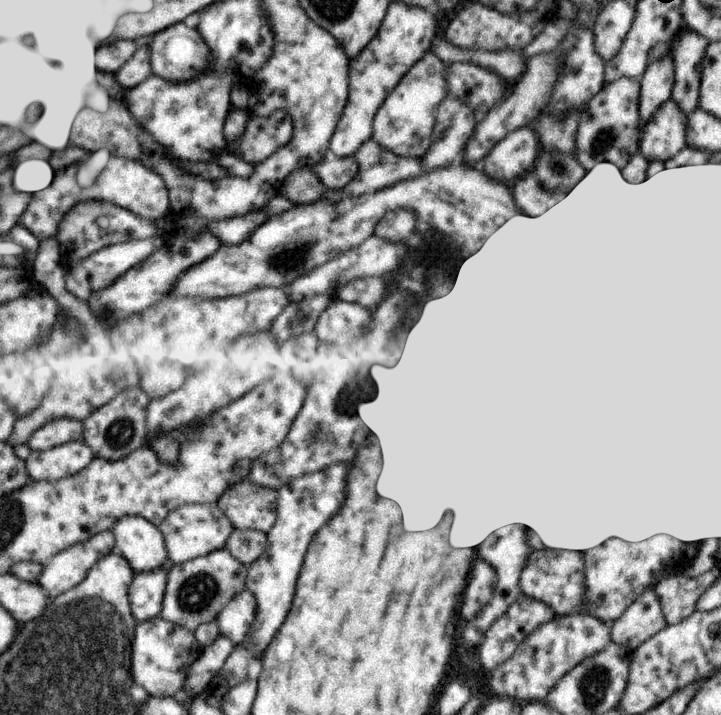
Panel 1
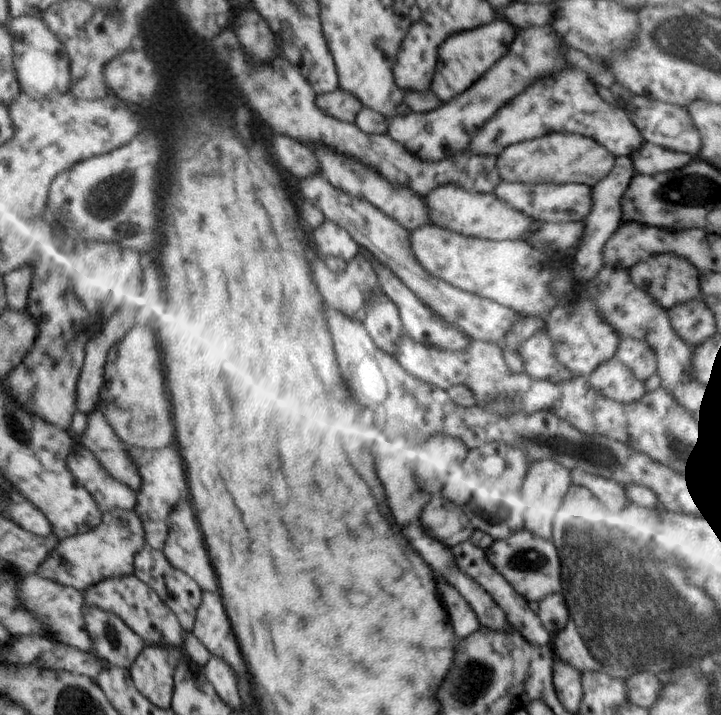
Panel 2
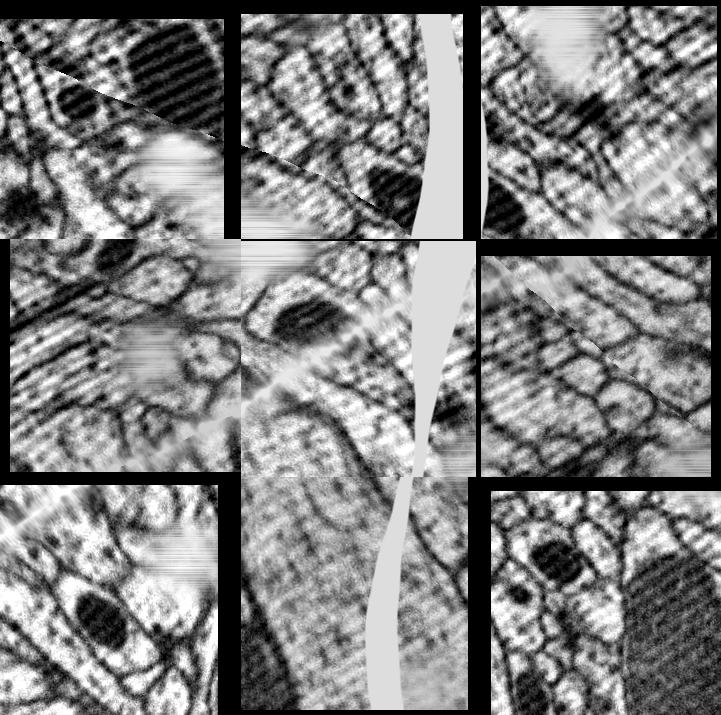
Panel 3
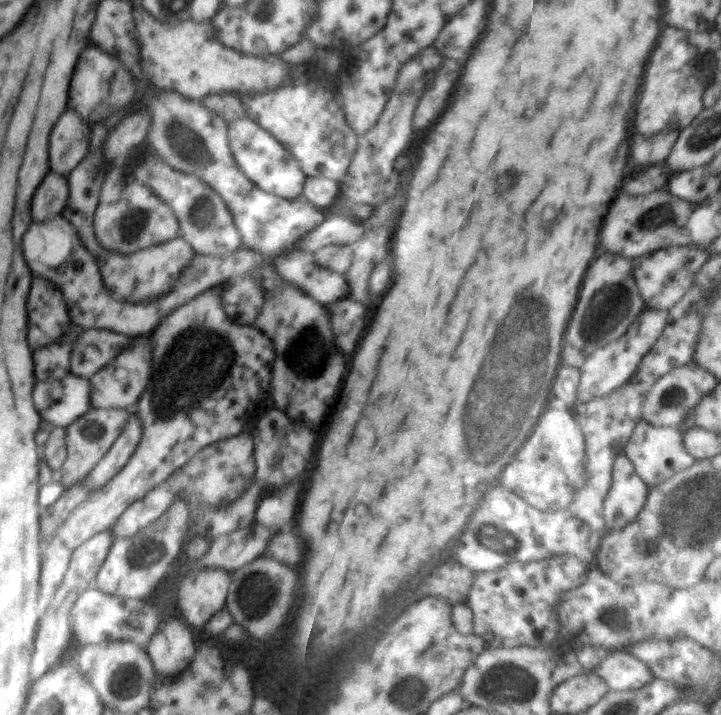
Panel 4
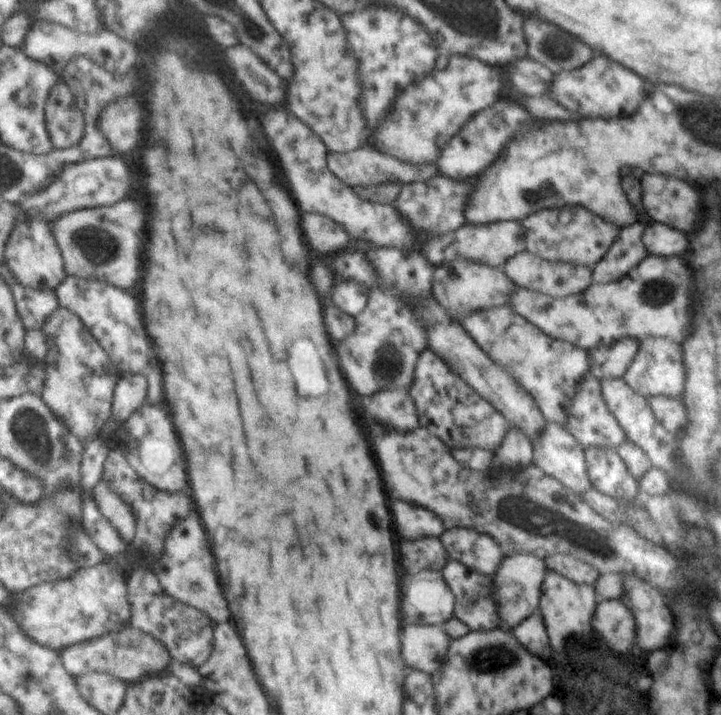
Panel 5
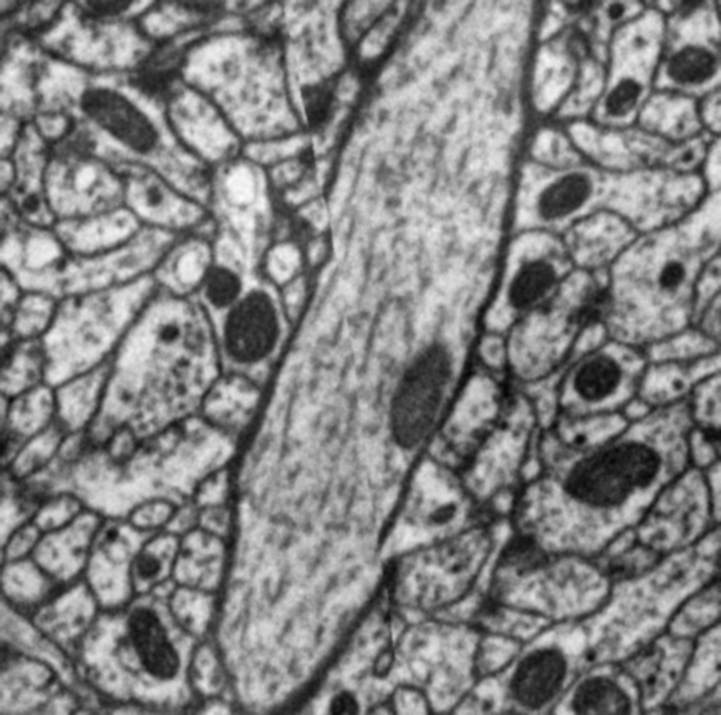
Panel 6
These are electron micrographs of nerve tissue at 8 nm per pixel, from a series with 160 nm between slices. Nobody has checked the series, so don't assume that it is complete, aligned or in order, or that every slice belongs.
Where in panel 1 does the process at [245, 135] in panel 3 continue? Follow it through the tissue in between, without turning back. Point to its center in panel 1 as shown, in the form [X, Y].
[512, 158]

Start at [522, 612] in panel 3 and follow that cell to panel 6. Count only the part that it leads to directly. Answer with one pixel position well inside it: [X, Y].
[202, 562]

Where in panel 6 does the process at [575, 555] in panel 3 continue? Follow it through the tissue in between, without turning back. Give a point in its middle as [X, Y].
[155, 565]

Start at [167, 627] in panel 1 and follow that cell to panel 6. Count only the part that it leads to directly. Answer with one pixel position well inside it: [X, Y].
[139, 655]

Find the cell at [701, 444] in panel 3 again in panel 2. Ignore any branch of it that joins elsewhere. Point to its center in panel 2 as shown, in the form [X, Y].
[608, 379]

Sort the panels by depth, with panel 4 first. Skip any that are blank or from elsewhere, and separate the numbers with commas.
4, 6, 5, 2, 1, 3

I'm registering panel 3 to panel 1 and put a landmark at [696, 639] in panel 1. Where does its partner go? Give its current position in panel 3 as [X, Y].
[4, 599]

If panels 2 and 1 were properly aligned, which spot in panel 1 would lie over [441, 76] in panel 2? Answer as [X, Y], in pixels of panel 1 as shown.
[218, 143]

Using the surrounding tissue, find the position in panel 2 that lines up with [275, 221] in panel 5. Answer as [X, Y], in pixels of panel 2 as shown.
[268, 157]

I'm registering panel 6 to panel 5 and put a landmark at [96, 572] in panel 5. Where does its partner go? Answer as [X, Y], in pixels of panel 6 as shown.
[514, 528]

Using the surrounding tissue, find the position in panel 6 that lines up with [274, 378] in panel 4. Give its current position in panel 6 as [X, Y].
[218, 359]

